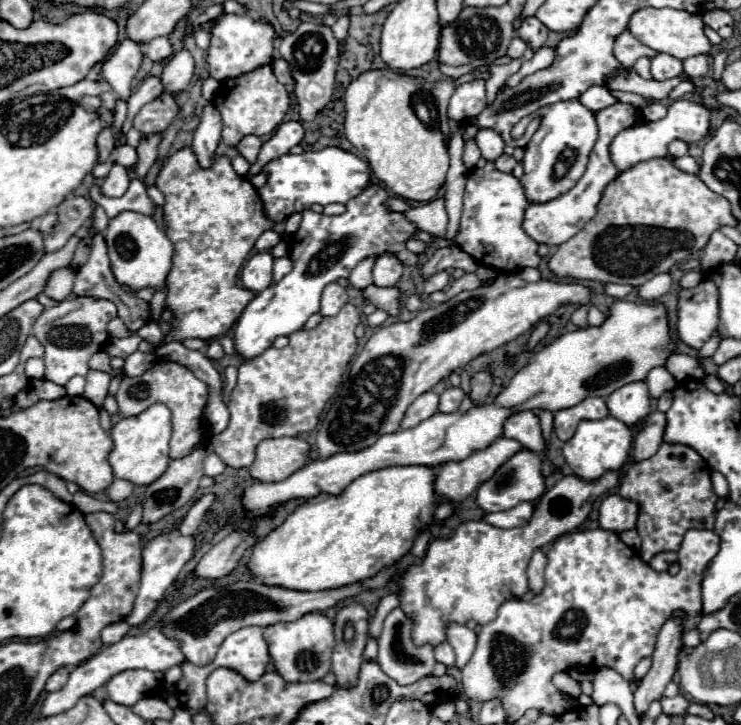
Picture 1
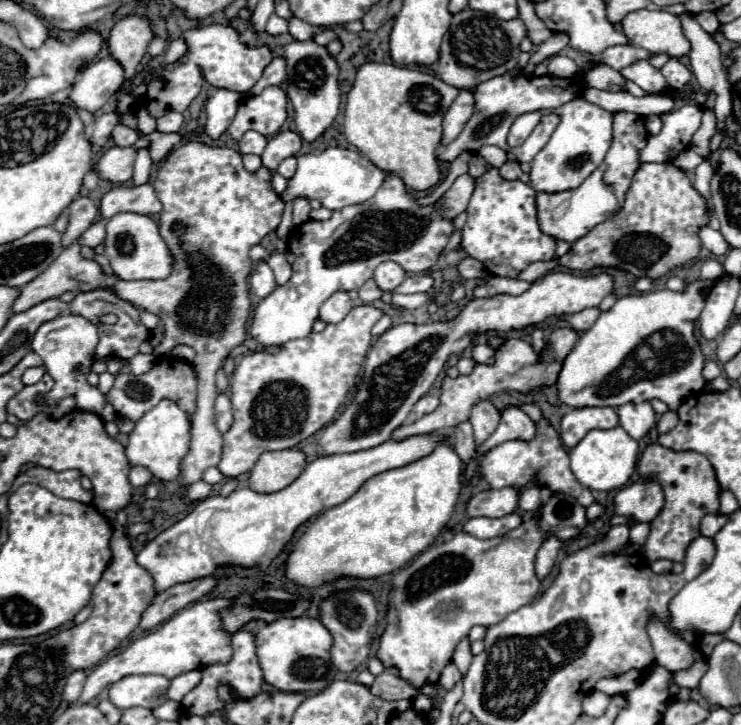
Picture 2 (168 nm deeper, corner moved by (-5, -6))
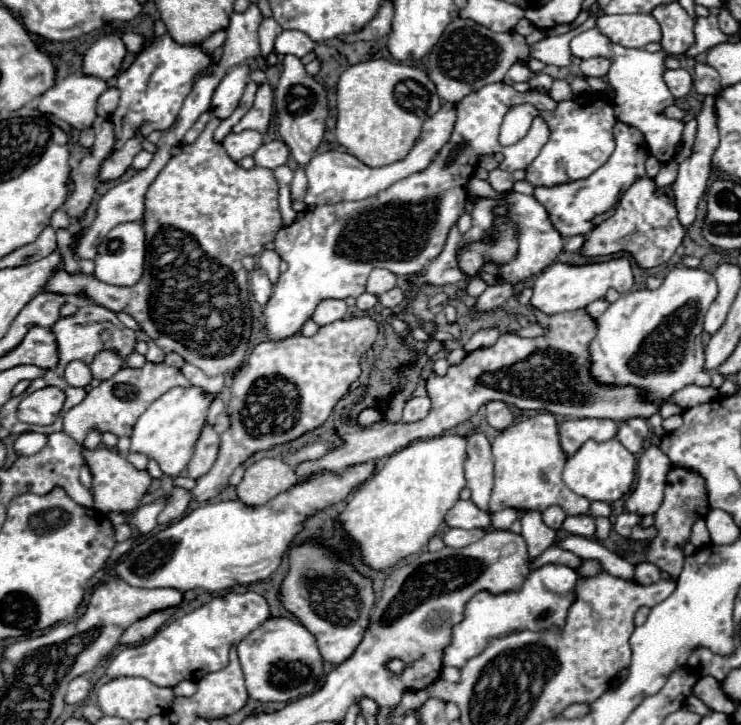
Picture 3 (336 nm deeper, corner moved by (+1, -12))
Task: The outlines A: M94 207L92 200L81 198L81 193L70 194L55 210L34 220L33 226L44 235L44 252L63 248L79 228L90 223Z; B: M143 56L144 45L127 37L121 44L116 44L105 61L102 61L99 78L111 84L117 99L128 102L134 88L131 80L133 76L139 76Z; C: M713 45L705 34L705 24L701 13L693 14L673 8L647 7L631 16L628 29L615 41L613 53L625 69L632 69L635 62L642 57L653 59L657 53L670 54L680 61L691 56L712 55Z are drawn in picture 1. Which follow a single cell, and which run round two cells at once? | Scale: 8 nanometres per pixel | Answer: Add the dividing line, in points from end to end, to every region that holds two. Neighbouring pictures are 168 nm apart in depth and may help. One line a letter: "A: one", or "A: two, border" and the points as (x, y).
A: two, border (55, 210), (56, 221), (44, 235)
B: one
C: two, border (628, 28), (643, 43), (657, 52)

